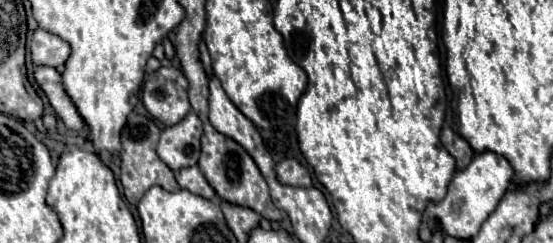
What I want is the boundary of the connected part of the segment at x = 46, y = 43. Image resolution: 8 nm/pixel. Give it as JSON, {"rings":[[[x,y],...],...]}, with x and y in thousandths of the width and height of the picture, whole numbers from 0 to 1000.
{"rings":[[[63,119],[56,160],[56,251],[60,267],[89,267],[107,276],[121,251],[128,202],[110,152],[92,144],[81,119]]]}

